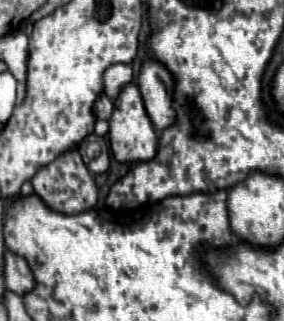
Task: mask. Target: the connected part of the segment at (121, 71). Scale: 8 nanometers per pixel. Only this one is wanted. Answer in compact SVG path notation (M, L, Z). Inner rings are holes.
M119 63L115 67L109 67L107 75L103 75L103 93L115 99L123 91L123 87L131 83L131 77L133 77L133 71L127 65Z

